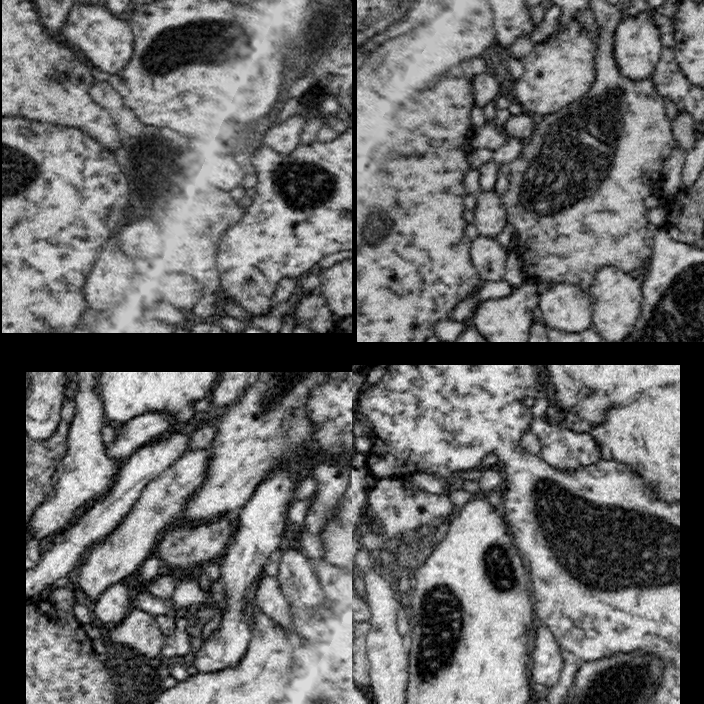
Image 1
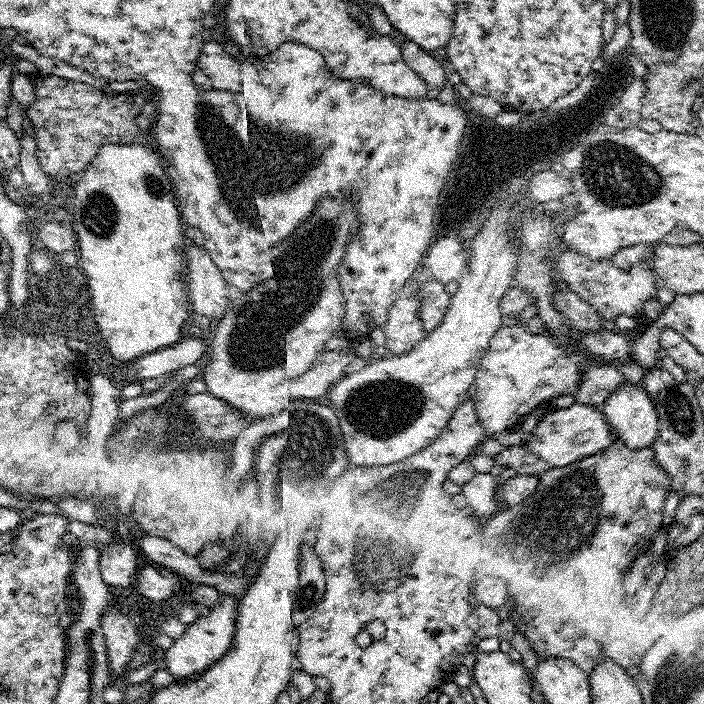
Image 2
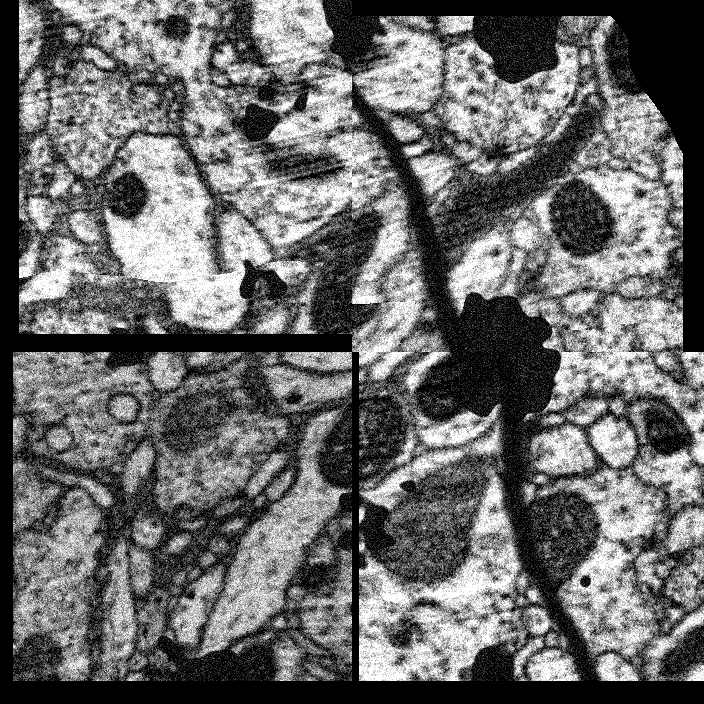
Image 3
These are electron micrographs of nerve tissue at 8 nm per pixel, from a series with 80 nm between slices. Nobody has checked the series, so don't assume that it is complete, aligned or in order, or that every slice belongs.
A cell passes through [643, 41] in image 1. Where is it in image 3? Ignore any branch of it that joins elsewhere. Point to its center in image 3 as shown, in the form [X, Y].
[612, 439]

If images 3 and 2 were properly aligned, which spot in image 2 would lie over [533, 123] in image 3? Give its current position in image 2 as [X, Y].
[552, 77]

